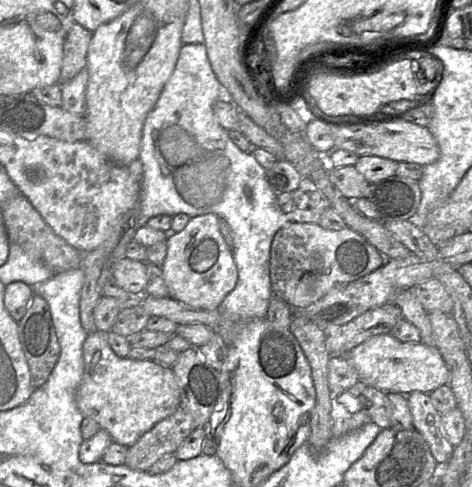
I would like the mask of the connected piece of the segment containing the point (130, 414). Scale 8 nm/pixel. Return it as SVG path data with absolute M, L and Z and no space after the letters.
M95 331L88 334L84 341L84 373L76 392L76 403L84 417L97 421L101 428L109 432L114 442L130 447L144 433L177 410L180 405L180 390L171 368L163 367L154 360L117 356L108 342L109 332Z

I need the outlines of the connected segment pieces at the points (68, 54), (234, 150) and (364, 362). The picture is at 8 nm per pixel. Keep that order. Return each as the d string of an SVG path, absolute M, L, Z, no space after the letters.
M73 24L64 41L60 81L57 84L68 82L86 68L91 37L92 32L79 24Z
M204 43L183 44L175 68L144 122L139 155L144 176L135 228L145 226L149 219L158 215L173 217L177 214L187 214L190 218L215 214L229 224L234 233L233 255L238 269L238 281L217 308L220 318L216 327L212 328L222 336L228 349L233 335L241 330L243 320L266 317L269 301L274 295L270 280L272 241L276 232L289 220L276 203L277 195L267 181L266 170L251 153L242 152L231 141L228 131L217 121L213 106L223 97L224 90L211 68Z
M389 333L380 334L369 338L365 342L354 347L346 354L346 356L349 358L354 368L358 372L360 382L368 386L378 388L386 393L400 393L405 397L414 391L429 394L438 387L448 384L450 381L449 368L436 346L424 342L401 342Z

